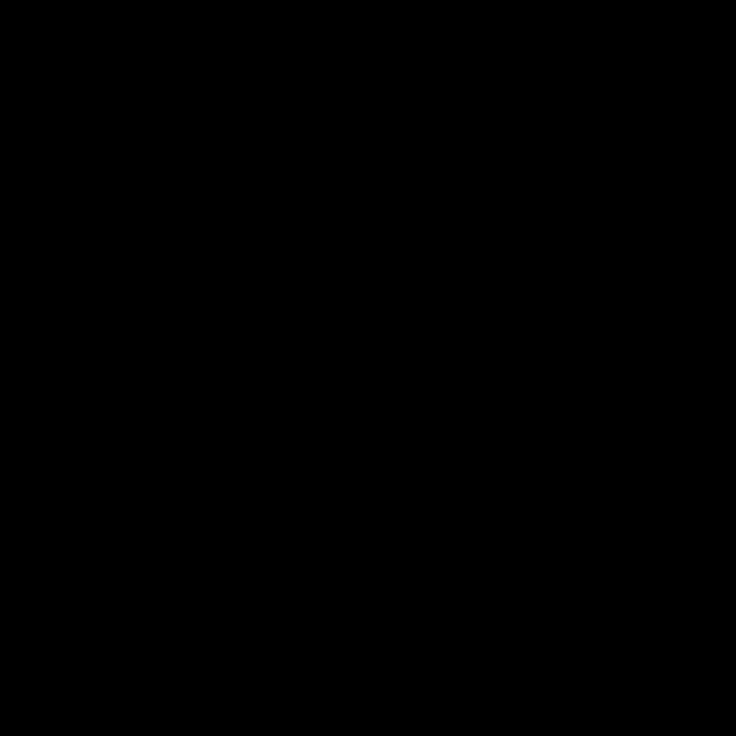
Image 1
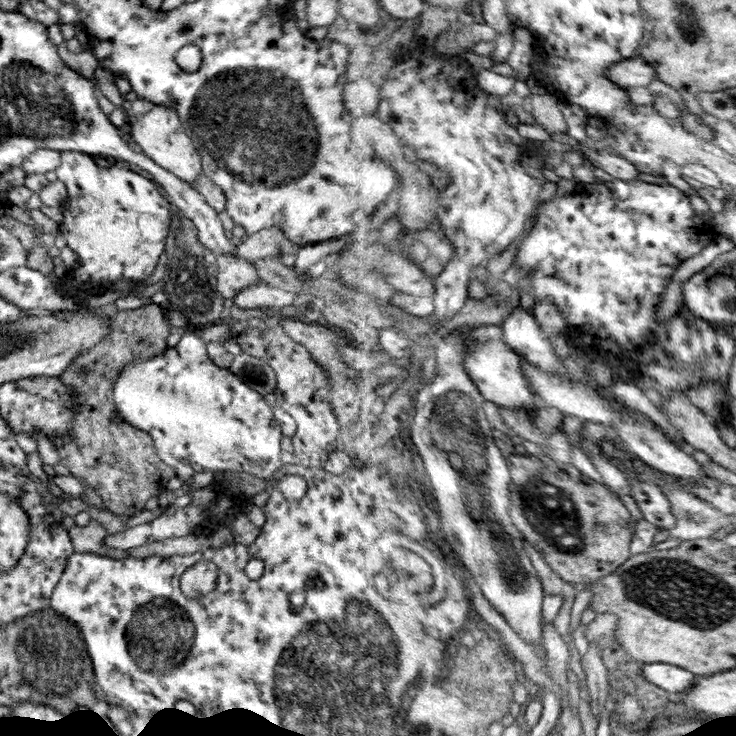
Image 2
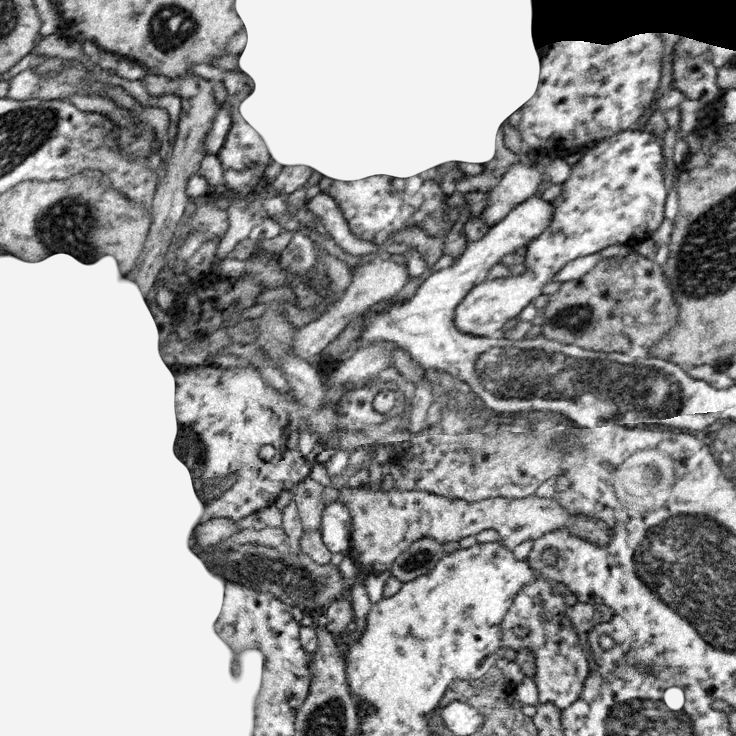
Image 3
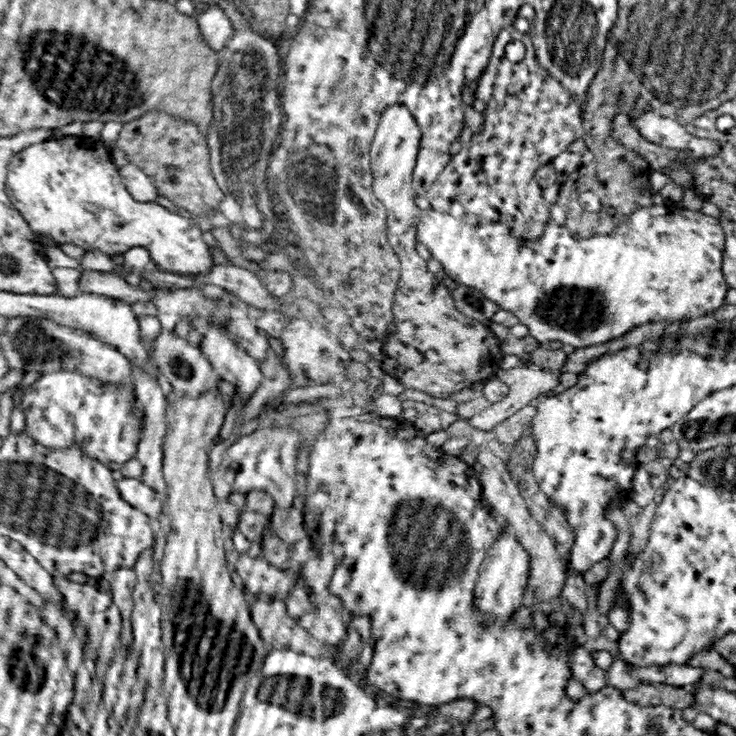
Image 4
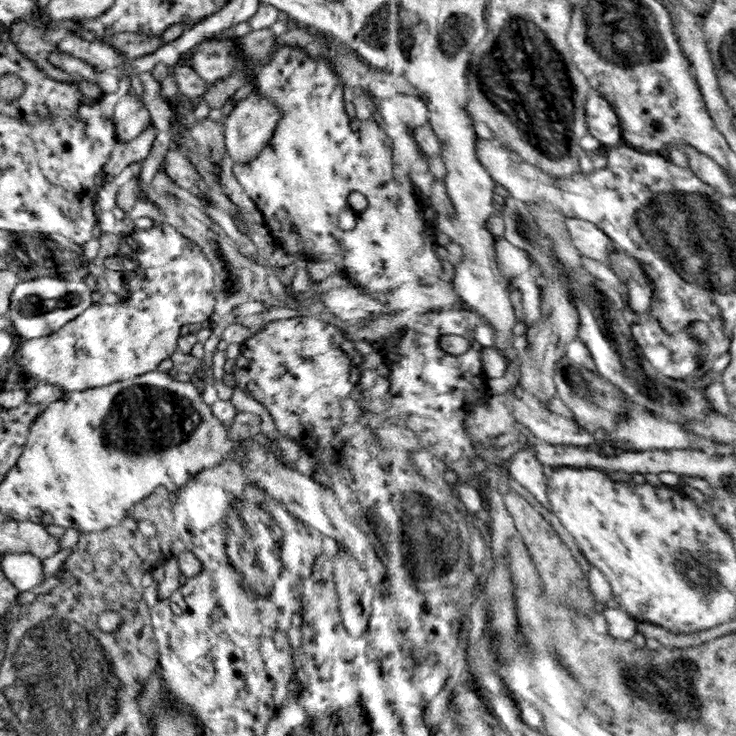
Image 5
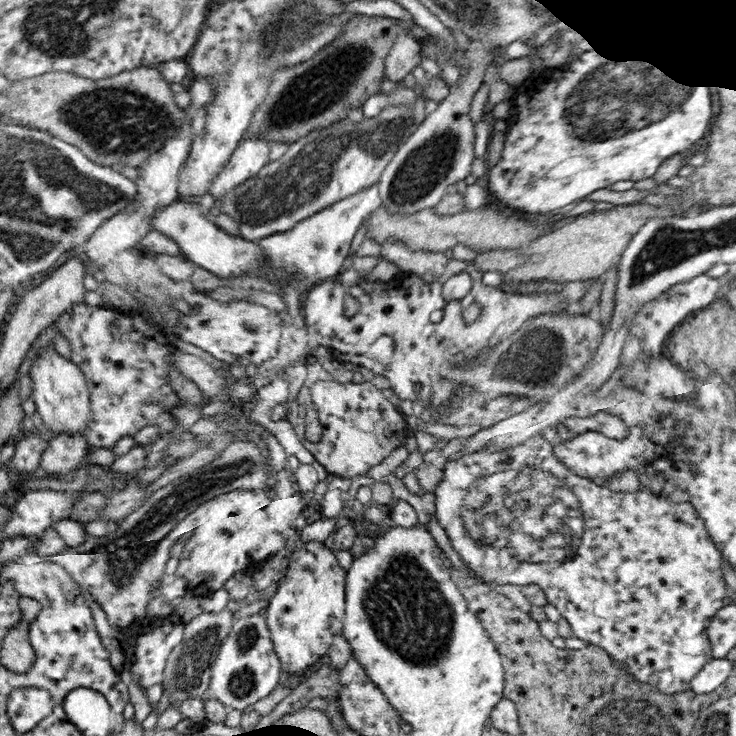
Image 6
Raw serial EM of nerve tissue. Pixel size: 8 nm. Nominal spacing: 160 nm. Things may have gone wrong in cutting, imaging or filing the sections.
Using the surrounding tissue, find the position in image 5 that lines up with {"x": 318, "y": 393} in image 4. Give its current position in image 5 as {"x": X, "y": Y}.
{"x": 431, "y": 328}

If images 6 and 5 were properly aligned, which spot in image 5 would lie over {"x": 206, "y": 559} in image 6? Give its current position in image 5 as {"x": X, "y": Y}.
{"x": 139, "y": 242}

